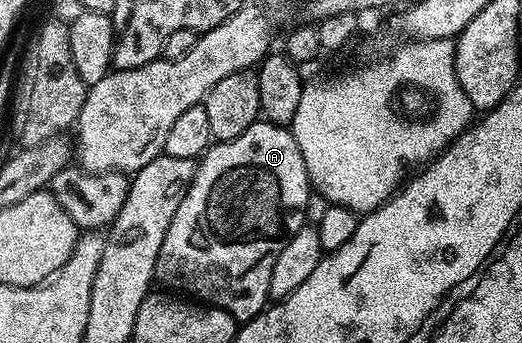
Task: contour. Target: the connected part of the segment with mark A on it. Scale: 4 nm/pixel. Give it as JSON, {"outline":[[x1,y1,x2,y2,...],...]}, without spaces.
{"outline":[[256,121,253,125,249,125,249,129,245,129,245,133,241,133,241,137,212,142,198,160,193,181,189,185,177,213,173,213,173,222,169,225,169,233,165,233,165,241,161,241,161,253,157,257,155,266,155,279,158,282,163,282,167,286,164,288,170,289,172,292,194,297,213,307,225,308,240,324,255,319,263,314,269,303,269,277,273,273,273,264,277,262,275,255,281,253,281,249,285,249,289,237,293,237,293,233,297,233,297,229,304,227,303,214,307,211,307,202,310,199,313,199,313,188,305,169,305,157,301,157,301,149,297,145,293,133,286,126]]}

